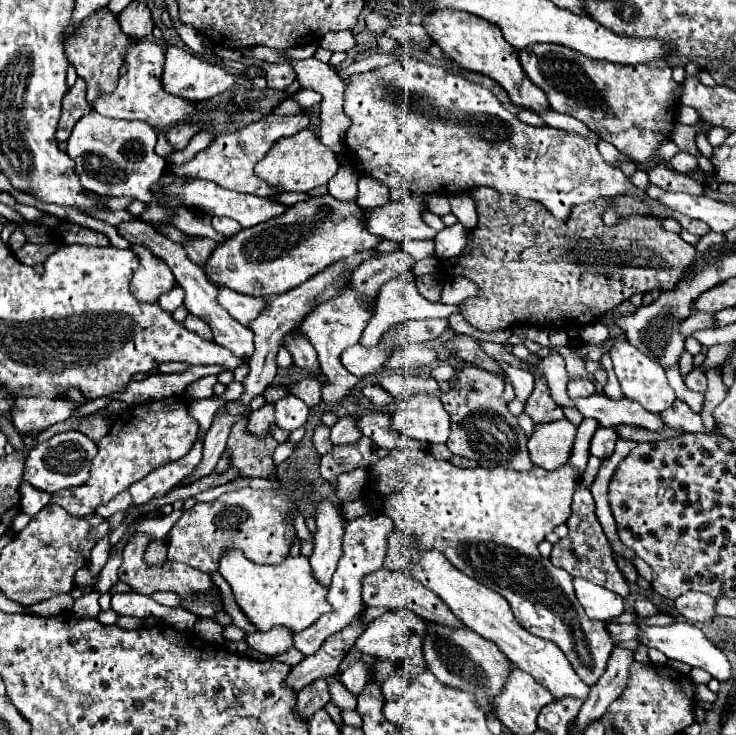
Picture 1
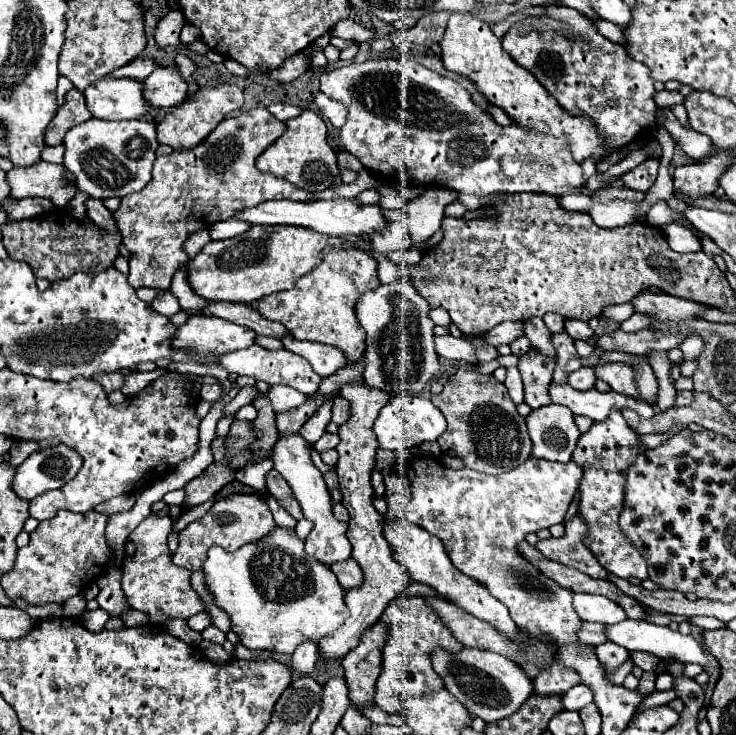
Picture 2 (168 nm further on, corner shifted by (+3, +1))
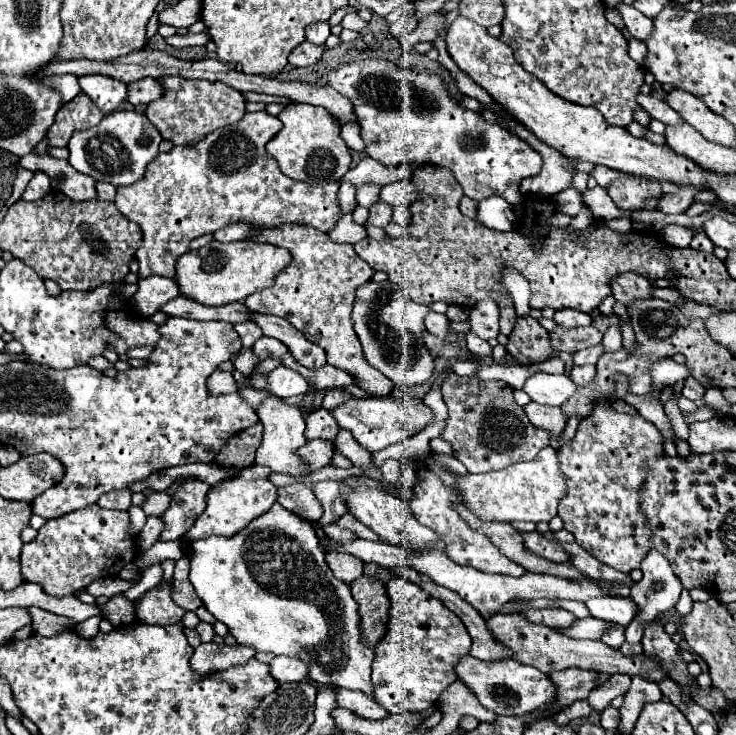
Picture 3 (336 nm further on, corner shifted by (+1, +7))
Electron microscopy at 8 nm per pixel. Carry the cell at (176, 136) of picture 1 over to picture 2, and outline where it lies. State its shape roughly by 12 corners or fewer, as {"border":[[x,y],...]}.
{"border":[[236,85],[202,87],[158,125],[158,143],[192,149],[244,103]]}

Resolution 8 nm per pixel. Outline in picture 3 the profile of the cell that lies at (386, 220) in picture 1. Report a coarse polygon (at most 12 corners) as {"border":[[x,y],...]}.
{"border":[[340,185],[338,205],[342,215],[358,207],[354,185]]}

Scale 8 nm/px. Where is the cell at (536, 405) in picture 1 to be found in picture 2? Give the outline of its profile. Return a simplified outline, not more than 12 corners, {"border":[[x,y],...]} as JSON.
{"border":[[534,347],[520,355],[524,401],[550,405],[554,357]]}

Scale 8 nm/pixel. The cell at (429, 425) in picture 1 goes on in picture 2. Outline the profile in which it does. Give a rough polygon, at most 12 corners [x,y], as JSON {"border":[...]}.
{"border":[[392,397],[372,429],[380,449],[436,441],[446,419],[428,399]]}

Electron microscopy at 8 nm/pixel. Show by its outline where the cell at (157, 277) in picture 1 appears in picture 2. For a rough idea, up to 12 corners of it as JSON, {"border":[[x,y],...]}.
{"border":[[268,109],[224,119],[154,161],[114,221],[128,283],[170,285],[186,239],[270,199],[314,201],[262,173],[284,133]]}

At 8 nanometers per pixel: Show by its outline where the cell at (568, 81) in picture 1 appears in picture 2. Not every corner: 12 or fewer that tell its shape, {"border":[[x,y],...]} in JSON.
{"border":[[560,1],[502,47],[624,147],[656,123],[650,69]]}

